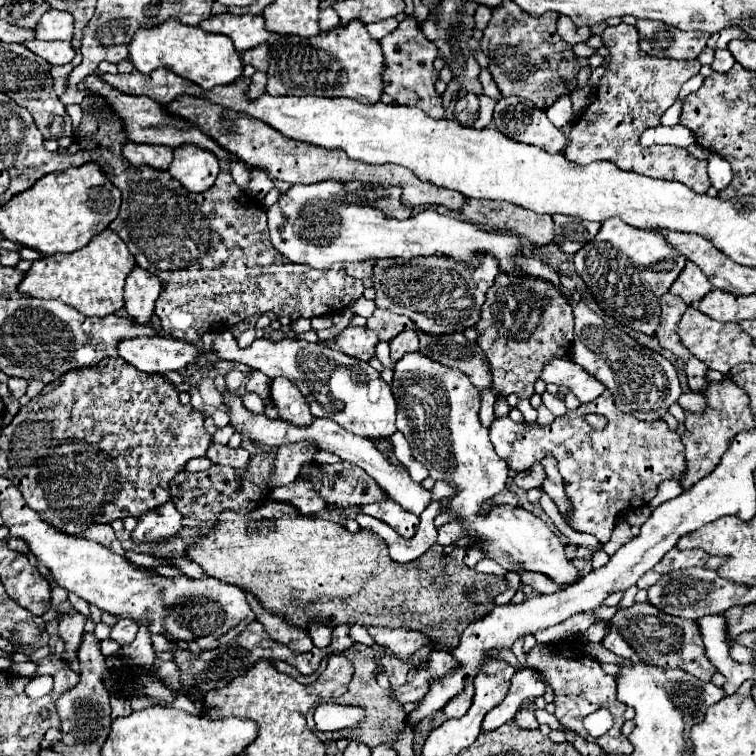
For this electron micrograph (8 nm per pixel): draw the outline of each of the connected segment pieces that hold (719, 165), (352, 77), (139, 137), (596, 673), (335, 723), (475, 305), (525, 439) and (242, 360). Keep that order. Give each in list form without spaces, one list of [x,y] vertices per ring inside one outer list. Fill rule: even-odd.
[[[709,154],[707,162],[709,162],[707,172],[709,172],[711,186],[713,186],[715,190],[719,190],[719,192],[725,190],[725,188],[731,184],[731,180],[733,180],[733,172],[731,172],[729,162],[727,162],[725,158],[721,158],[719,154]]]
[[[355,20],[345,28],[337,26],[327,34],[317,38],[295,38],[295,36],[277,36],[269,38],[271,44],[271,62],[267,70],[267,92],[271,96],[327,96],[327,98],[353,98],[361,104],[381,102],[383,94],[383,68],[385,56],[379,40],[371,38],[365,24]]]
[[[95,74],[83,80],[83,88],[89,90],[91,94],[97,94],[97,96],[107,100],[107,104],[121,118],[123,130],[125,130],[129,142],[137,142],[137,144],[163,144],[163,146],[169,146],[169,148],[177,148],[177,146],[183,146],[183,144],[195,144],[199,148],[211,150],[217,158],[225,158],[225,156],[231,158],[221,146],[215,146],[215,142],[211,142],[211,138],[207,138],[207,134],[199,132],[197,126],[191,126],[189,122],[181,122],[179,118],[167,118],[163,114],[163,106],[159,102],[147,98],[147,96],[127,96],[127,94],[115,90],[113,86],[109,86],[107,82],[103,82]]]
[[[539,644],[527,654],[527,666],[541,672],[545,676],[545,680],[551,684],[551,688],[555,692],[555,706],[557,706],[555,716],[563,726],[571,728],[581,738],[585,738],[593,744],[599,744],[607,754],[631,754],[631,742],[621,734],[621,726],[625,722],[625,718],[623,718],[625,706],[615,698],[615,678],[609,674],[603,674],[601,664],[597,660],[593,660],[593,658],[569,660],[567,656],[563,656],[563,652],[557,652],[557,648]],[[599,708],[607,708],[611,712],[615,724],[601,738],[593,738],[587,734],[587,730],[583,726],[583,718]]]
[[[319,704],[314,712],[314,721],[319,731],[343,730],[359,724],[363,720],[363,710],[357,706],[341,704]]]
[[[413,258],[407,264],[399,264],[399,260],[375,262],[371,280],[377,292],[377,308],[403,314],[411,318],[421,332],[441,336],[463,332],[479,322],[485,294],[493,286],[497,274],[499,266],[495,266],[495,258],[483,258],[479,270],[467,270],[449,258]]]
[[[605,390],[595,402],[587,404],[587,414],[589,412],[605,416],[607,426],[603,430],[595,430],[583,420],[585,412],[569,410],[565,416],[555,418],[549,426],[539,426],[537,422],[517,424],[511,418],[495,418],[489,434],[499,456],[551,454],[557,460],[567,496],[575,508],[571,514],[573,528],[589,532],[605,544],[611,538],[617,514],[647,506],[651,498],[655,498],[663,480],[681,480],[687,470],[687,460],[685,446],[675,430],[669,430],[663,420],[643,422],[633,414],[617,410],[609,390]]]
[[[229,330],[213,332],[213,352],[221,360],[229,360],[229,362],[235,362],[235,364],[245,364],[247,368],[259,370],[269,378],[283,376],[283,378],[291,380],[301,390],[301,394],[305,394],[315,418],[329,418],[329,420],[337,422],[339,426],[347,428],[349,432],[353,432],[357,436],[365,436],[365,438],[391,436],[393,432],[397,432],[397,426],[395,426],[395,398],[391,394],[391,388],[383,382],[379,372],[375,368],[371,368],[367,362],[359,362],[351,356],[343,356],[339,350],[333,350],[333,348],[325,348],[325,346],[319,346],[319,344],[311,344],[307,340],[293,340],[293,338],[285,338],[285,340],[279,340],[279,342],[271,342],[271,340],[263,338],[263,340],[255,340],[247,348],[239,348],[237,340],[233,338],[233,334]]]

